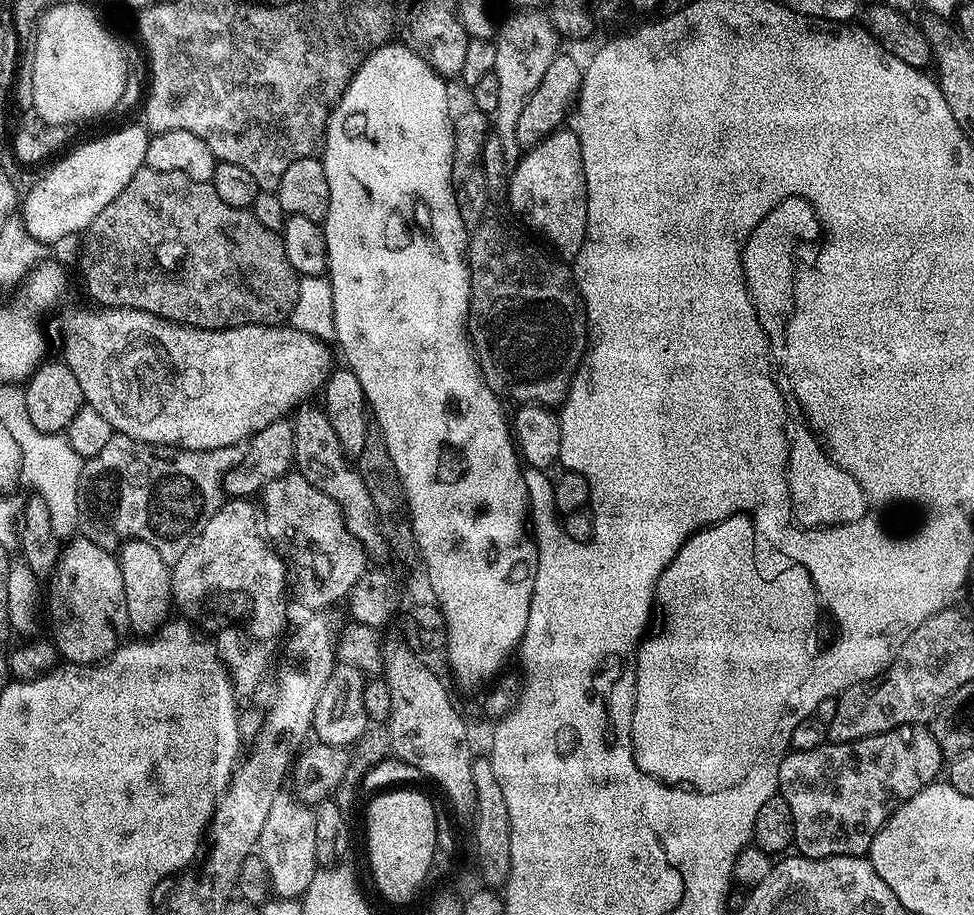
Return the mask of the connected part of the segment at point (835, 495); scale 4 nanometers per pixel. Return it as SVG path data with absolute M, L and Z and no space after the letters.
M805 430L805 432L793 431L790 436L790 443L788 445L788 493L792 499L792 514L795 523L801 528L836 528L840 524L853 524L854 521L861 520L870 507L869 497L862 490L859 479L857 479L852 472L847 472L838 467L836 463L832 461L831 455L826 451L823 443L808 430Z

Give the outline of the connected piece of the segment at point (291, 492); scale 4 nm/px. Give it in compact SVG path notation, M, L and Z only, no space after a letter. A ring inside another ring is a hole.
M299 474L271 480L264 487L262 499L262 520L267 531L273 537L284 536L288 543L287 559L290 564L292 559L300 579L301 602L308 610L328 610L333 607L331 604L339 600L341 603L370 564L369 553L365 552L360 540L352 536L342 510Z

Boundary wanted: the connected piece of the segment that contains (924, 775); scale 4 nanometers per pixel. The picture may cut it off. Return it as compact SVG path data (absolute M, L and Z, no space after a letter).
M924 726L895 728L877 736L867 736L849 744L831 742L818 746L818 750L789 751L778 770L778 794L786 798L790 814L794 814L794 848L806 858L821 860L831 856L867 857L870 846L884 821L898 805L904 804L918 790L937 783L945 767L946 757L931 731Z

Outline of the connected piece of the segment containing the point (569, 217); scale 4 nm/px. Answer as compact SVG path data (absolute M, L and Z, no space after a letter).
M557 130L551 132L545 140L527 149L521 155L518 166L510 174L506 187L506 201L533 228L541 232L556 247L555 255L561 261L575 261L578 250L582 250L586 240L588 225L588 195L586 194L586 174L582 166L582 146L575 131Z

